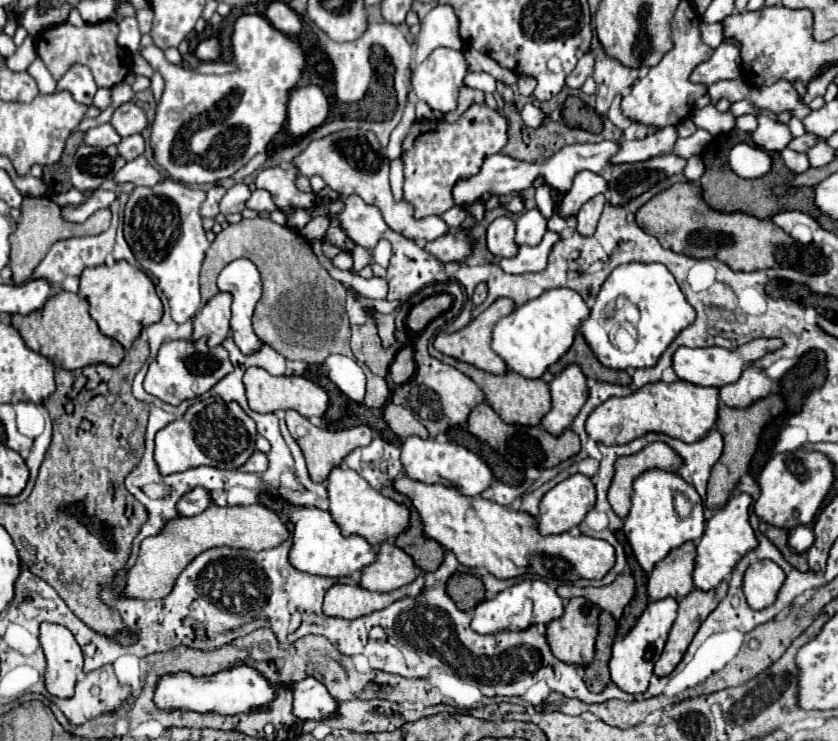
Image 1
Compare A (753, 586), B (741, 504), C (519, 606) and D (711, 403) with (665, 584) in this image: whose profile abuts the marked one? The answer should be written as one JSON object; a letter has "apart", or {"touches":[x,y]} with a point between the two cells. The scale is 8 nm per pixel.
{"A":"apart","B":{"touches":[694,566]},"C":"apart","D":"apart"}

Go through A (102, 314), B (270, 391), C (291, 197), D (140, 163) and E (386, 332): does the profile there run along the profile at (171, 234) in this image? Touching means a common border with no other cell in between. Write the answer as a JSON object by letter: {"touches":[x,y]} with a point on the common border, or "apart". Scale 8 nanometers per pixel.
{"A":{"touches":[146,272]},"B":"apart","C":"apart","D":{"touches":[151,186]},"E":"apart"}

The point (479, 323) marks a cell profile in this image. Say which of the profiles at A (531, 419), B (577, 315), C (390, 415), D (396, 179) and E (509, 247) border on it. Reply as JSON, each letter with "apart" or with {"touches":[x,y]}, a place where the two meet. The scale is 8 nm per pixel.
{"A":{"touches":[466,362]},"B":{"touches":[491,339]},"C":"apart","D":"apart","E":"apart"}

